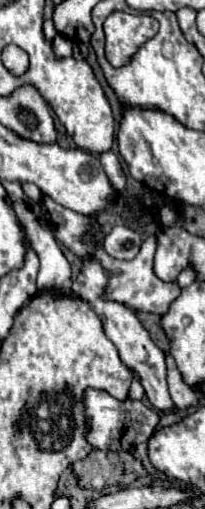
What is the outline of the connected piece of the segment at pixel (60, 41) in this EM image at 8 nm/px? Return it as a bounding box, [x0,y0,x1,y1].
[52,35,72,59]

